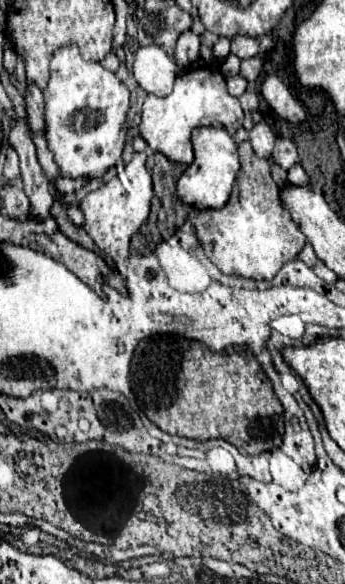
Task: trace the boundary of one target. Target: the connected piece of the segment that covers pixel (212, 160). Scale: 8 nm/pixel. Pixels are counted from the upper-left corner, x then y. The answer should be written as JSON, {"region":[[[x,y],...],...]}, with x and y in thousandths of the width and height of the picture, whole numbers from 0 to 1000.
{"region":[[[571,219],[554,229],[554,243],[565,257],[565,274],[513,308],[513,336],[530,349],[565,353],[571,360],[646,356],[664,342],[670,318],[693,291],[687,247],[675,243],[652,219]]]}

